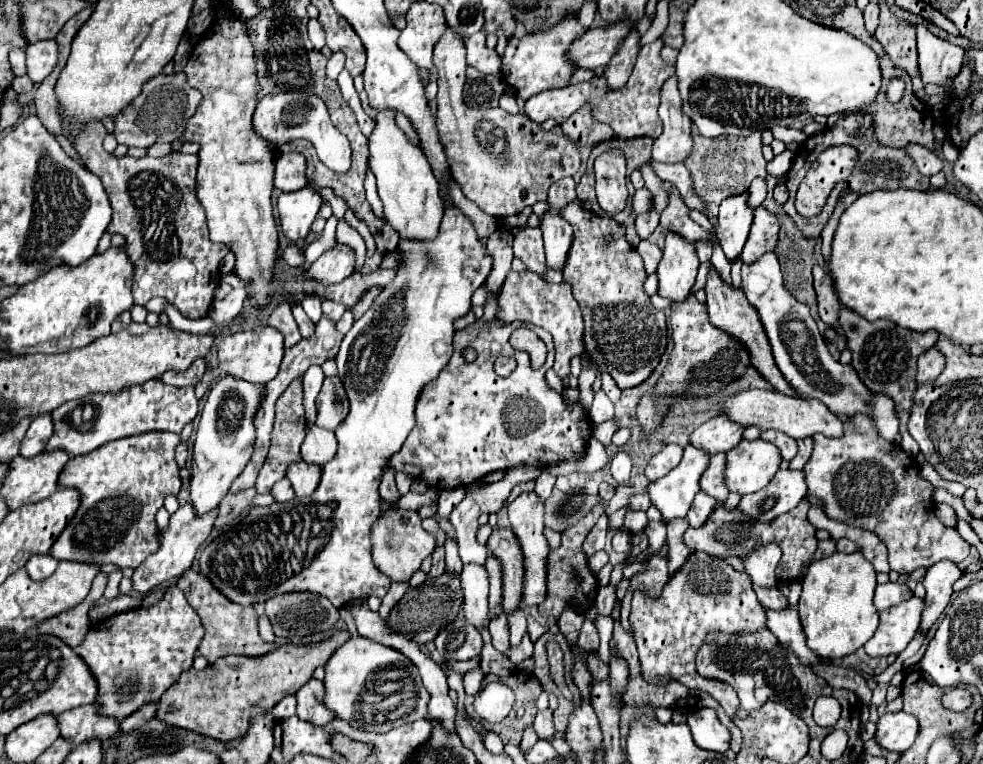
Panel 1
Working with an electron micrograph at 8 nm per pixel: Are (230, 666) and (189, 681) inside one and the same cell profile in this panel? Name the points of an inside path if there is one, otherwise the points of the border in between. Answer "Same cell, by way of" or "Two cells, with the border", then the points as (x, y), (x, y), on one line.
Same cell, by way of (211, 683)

